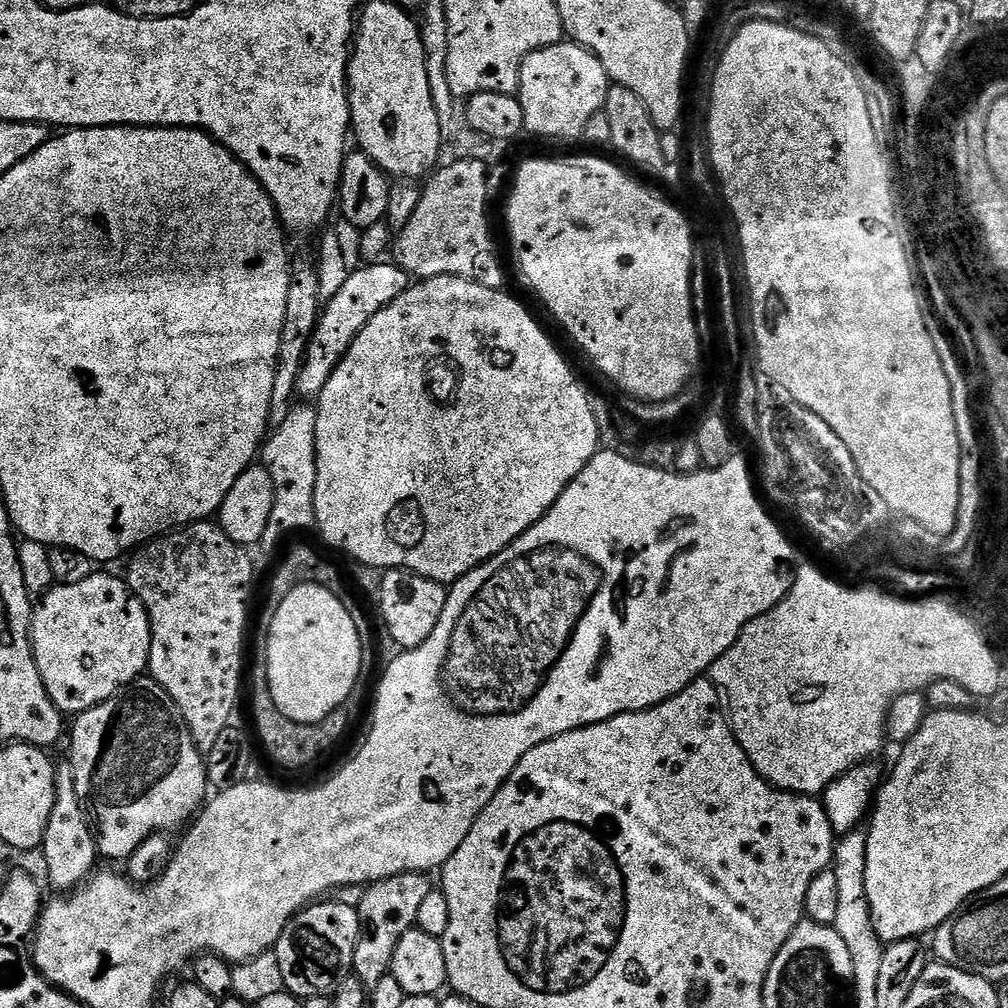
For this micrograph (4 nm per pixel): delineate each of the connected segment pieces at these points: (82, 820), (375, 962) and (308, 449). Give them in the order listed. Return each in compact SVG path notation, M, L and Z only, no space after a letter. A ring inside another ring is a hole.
M68 766L61 767L56 774L56 805L46 826L43 852L44 864L48 867L48 880L54 887L60 888L56 890L75 890L81 887L97 867L96 838L88 827L88 819L84 817L84 809L76 797L76 782L72 778L71 767Z
M407 872L394 874L384 880L367 885L362 894L359 906L360 933L356 939L356 949L352 959L352 972L365 986L376 984L392 970L392 959L398 942L402 942L402 934L416 927L418 909L426 899L426 894L434 890L434 884L423 872Z
M292 406L286 420L271 429L262 445L262 466L272 479L274 504L270 510L270 520L260 539L261 549L272 548L283 536L300 532L317 523L314 482L318 478L318 412L315 407Z

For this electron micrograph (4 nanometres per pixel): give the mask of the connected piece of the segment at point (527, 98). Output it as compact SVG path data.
M561 42L531 52L520 63L520 87L518 99L524 119L524 132L533 132L536 136L545 136L548 140L572 140L583 137L586 122L604 107L604 99L608 93L610 81L606 70L593 52L575 42Z

